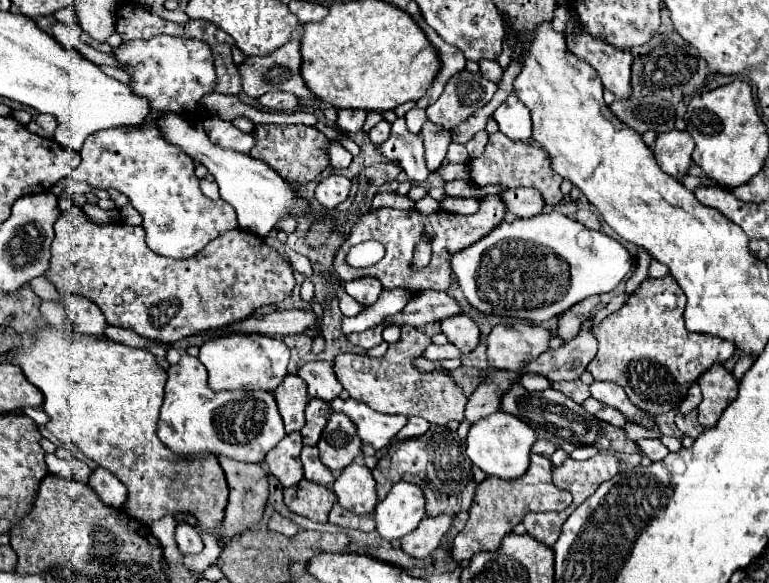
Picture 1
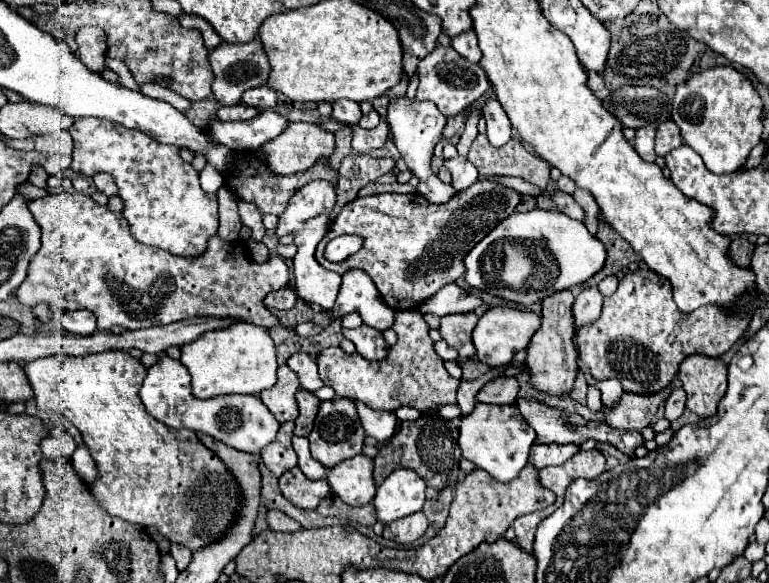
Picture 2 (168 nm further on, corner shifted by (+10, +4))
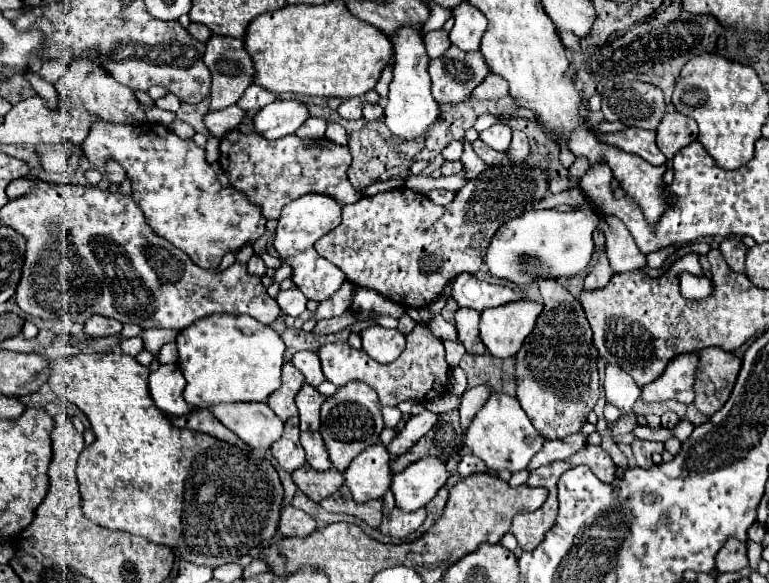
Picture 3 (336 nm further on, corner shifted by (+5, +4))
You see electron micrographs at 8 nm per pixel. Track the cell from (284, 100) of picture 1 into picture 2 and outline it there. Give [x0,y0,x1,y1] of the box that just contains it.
[241,85,277,109]

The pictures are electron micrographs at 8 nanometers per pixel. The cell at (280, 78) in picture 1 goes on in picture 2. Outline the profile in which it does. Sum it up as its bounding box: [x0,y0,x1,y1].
[209,37,271,105]

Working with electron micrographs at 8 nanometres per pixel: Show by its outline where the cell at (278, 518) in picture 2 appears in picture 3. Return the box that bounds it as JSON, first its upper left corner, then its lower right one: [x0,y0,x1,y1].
[278,505,316,537]

